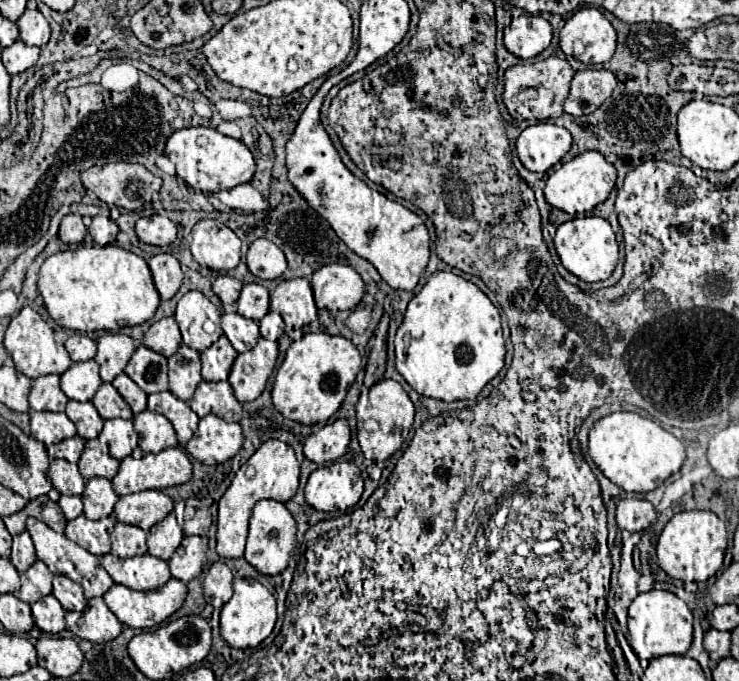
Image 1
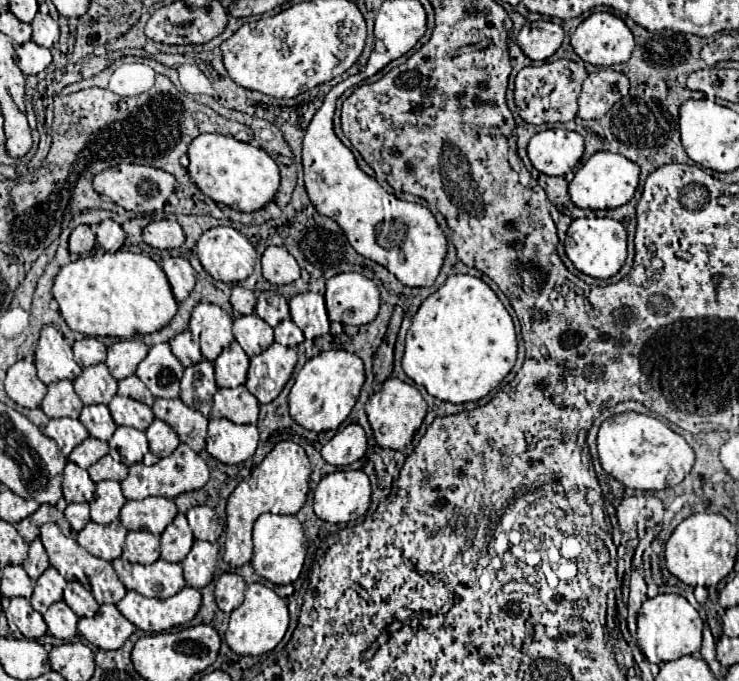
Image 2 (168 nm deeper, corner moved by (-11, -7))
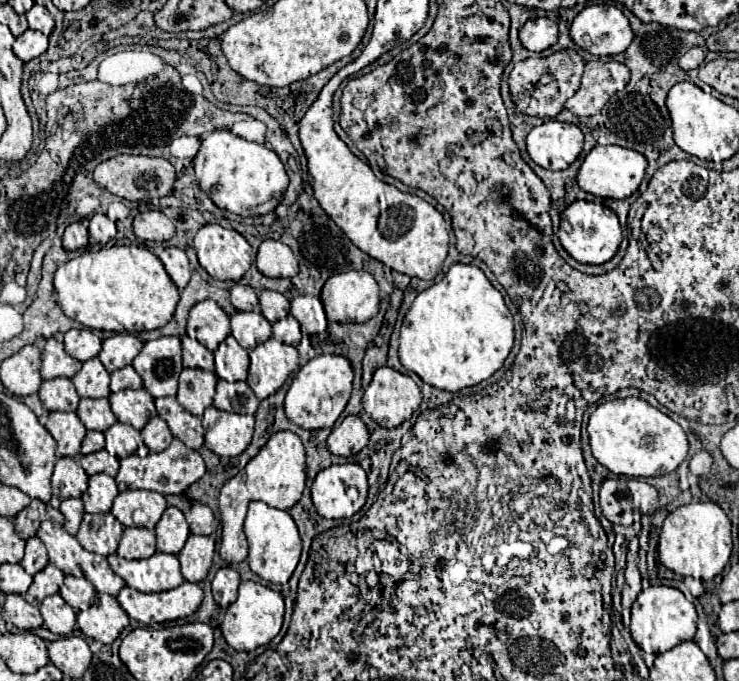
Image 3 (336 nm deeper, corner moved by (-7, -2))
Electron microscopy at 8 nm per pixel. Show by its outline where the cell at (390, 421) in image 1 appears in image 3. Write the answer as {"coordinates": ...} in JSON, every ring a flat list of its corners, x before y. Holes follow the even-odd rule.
{"coordinates":[[379,367,363,393,365,413,385,429,395,429,411,419,421,405,421,389,409,377,389,367]]}

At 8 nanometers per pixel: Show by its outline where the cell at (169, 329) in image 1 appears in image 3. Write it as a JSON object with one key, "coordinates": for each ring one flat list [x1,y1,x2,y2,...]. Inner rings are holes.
{"coordinates":[[187,335,181,337,183,345,183,367,199,367,205,371,213,371,211,351,207,351,197,339,189,339]]}

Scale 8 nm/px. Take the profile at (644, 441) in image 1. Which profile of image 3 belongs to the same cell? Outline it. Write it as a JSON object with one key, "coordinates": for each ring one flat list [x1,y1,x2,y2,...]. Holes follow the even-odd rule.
{"coordinates":[[613,399,601,403,589,417,593,457,615,475,657,477,675,471,687,457,687,437,679,423,643,399]]}

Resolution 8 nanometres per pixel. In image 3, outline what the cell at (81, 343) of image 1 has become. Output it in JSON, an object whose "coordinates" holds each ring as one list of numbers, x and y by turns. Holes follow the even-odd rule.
{"coordinates":[[69,329,65,333,65,351,83,363,99,355,101,337,97,337,91,329]]}

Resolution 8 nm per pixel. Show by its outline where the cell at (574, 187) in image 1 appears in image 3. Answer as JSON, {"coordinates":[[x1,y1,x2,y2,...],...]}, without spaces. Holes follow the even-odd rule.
{"coordinates":[[607,145,607,147,593,147,591,153,585,157,585,161,579,167,577,173,577,185,595,197,607,197,607,199,627,199,631,193,637,191,643,175,647,169,647,161,637,151,619,147,619,145]]}

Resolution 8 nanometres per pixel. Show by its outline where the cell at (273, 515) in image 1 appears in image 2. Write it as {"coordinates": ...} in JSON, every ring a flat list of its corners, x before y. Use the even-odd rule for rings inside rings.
{"coordinates":[[261,514,253,526,253,558,251,564,255,572,273,582,273,584,293,584,299,574,301,574,305,554,307,554,307,544,305,544,305,534,303,526,295,516,281,516,281,514]]}

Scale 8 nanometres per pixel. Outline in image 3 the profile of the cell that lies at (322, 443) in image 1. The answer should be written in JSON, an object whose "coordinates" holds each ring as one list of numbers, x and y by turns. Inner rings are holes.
{"coordinates":[[349,415,343,419,341,425,337,425,329,439,327,439,327,447,333,455,341,455,341,457,349,457,359,453,365,445,367,445,367,427,365,423,357,417,357,415]]}

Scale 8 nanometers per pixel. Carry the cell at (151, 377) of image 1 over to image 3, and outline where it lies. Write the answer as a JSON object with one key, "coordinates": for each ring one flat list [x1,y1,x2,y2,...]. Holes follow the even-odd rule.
{"coordinates":[[179,337,147,341,141,353,133,359,133,367,141,375,143,387,153,397,173,397,177,393,179,373,183,371]]}

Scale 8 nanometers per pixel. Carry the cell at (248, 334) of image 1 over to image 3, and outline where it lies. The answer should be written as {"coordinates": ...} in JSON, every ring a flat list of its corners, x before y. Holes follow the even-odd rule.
{"coordinates":[[237,311,231,315,231,335,243,349,251,351,271,337,271,325,257,311]]}

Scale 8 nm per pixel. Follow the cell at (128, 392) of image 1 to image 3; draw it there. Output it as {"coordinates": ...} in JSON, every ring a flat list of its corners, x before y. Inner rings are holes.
{"coordinates":[[131,365,111,373,111,391,113,393,121,391,121,389,141,389,141,387,143,387,143,381]]}

